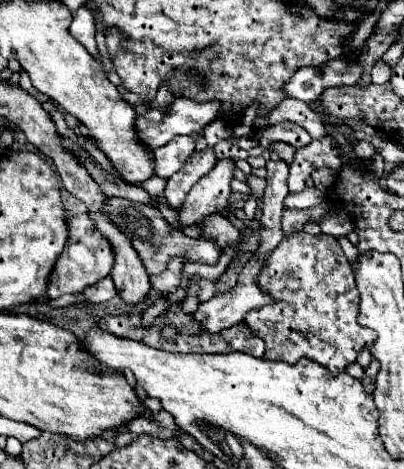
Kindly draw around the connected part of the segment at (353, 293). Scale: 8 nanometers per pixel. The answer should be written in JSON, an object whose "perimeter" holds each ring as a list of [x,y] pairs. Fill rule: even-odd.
{"perimeter":[[[294,232],[284,236],[278,248],[268,256],[262,272],[260,272],[260,286],[268,294],[276,298],[276,304],[266,308],[250,310],[244,322],[254,328],[254,334],[264,338],[266,342],[266,360],[284,360],[294,364],[298,358],[310,358],[318,364],[326,366],[332,374],[344,372],[344,368],[356,360],[356,354],[362,348],[370,348],[374,340],[374,332],[358,324],[358,288],[354,282],[354,274],[350,274],[350,262],[344,256],[338,240],[328,234],[310,236],[306,232]]]}

